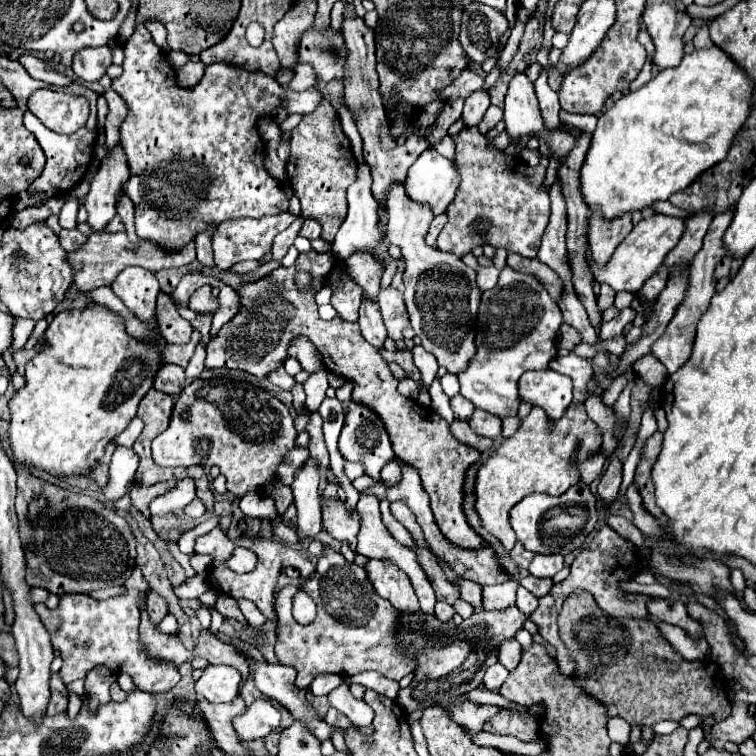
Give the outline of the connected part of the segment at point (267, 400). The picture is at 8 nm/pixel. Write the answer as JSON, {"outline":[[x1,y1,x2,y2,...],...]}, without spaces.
{"outline":[[224,377,194,379,176,397,168,429,152,441,152,457,162,467,216,465,220,467,220,473,228,479,230,493,240,499,244,497,246,491,262,489,262,485,276,475,276,467,282,461,284,453,296,445,294,437,296,437,296,429,288,413,288,407,268,391,244,381,232,381]]}

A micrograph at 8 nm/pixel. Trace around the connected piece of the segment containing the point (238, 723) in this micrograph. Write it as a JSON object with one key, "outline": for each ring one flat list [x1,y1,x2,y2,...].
{"outline":[[256,699,242,715,232,719,234,731,240,741,248,743,252,739,262,739,274,731,280,723,280,711,266,699]]}

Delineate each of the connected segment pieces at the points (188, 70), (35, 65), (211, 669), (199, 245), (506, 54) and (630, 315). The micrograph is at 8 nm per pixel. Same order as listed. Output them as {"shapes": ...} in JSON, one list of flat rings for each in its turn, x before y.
{"shapes":[[[188,61,186,65,182,65,182,67,176,71,178,85,182,85,182,87,196,85,196,83,202,79,202,73,204,73,204,65,202,65,200,61]],[[24,53,20,59,18,59,26,71,30,73,30,77,34,79,40,79,40,81,46,81,50,85,56,85,56,87,64,87,64,85,72,85,72,79,68,79,66,75,62,75,60,71,54,69,54,65,50,65,48,61,42,61,30,53]],[[208,665,202,677,196,679,194,689,210,703,230,703,238,695,240,673,230,665]],[[212,227,212,229,208,229,206,233,202,233,202,235,198,235,196,237,196,241,194,241,194,245,196,245,196,259,202,263,202,265,206,265,206,267,214,267,214,261,212,261,212,233,216,231,216,227]],[[516,20,515,25,511,31,510,37,505,45,503,52,501,53,496,65,503,71,511,62,516,54,520,40,524,33,525,25]],[[626,307,626,309,618,311,618,315,614,319,604,321,600,325,600,337,602,339,612,339,612,337,624,333,624,329,634,321,634,317,636,317,636,309,632,309,632,307]]]}

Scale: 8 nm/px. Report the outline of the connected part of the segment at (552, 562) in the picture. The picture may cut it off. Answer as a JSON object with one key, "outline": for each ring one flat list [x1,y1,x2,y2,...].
{"outline":[[560,553,556,555,534,555,528,573,534,577,554,577,564,567,564,557]]}

